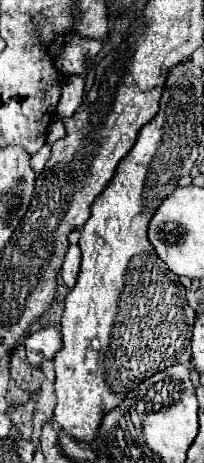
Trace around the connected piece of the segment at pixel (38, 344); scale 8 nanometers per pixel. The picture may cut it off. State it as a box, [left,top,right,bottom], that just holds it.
[24,327,62,367]

